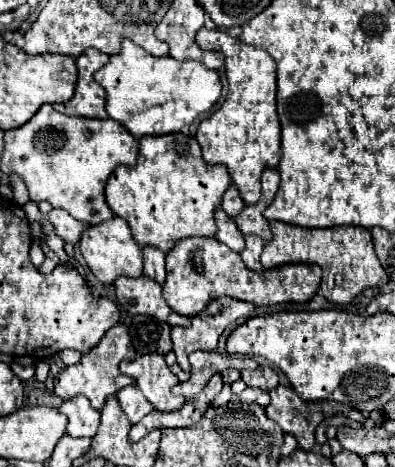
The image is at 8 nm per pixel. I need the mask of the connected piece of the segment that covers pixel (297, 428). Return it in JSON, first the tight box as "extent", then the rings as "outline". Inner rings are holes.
{"extent":[266,385,316,451],"outline":[[[278,385],[272,393],[272,403],[266,407],[266,415],[276,421],[284,433],[290,433],[298,439],[300,449],[304,451],[312,451],[316,445],[314,439],[314,425],[308,425],[306,419],[306,411],[308,411],[308,403],[304,403],[294,391],[292,387],[282,387]]]}

